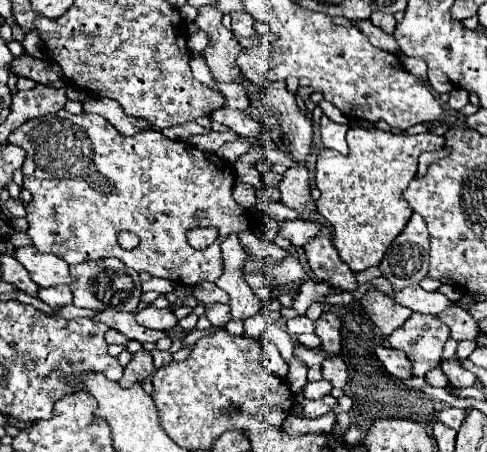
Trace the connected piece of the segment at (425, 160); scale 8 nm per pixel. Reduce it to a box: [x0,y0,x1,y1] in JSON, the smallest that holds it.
[419,148,449,176]

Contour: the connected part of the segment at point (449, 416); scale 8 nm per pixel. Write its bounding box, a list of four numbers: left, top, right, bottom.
[439,408,467,430]

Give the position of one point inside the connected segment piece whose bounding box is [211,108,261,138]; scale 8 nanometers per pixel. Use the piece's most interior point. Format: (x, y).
(235, 119)

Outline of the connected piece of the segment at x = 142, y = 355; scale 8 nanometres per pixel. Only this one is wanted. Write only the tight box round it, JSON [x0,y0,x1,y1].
[119,350,155,388]

